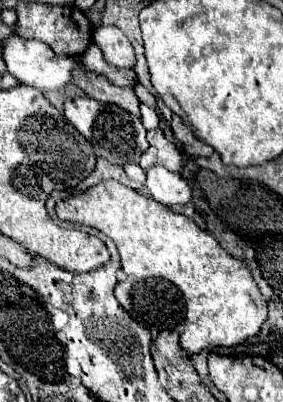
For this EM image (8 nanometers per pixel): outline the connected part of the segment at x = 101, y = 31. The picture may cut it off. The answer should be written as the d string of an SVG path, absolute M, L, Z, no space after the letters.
M99 26L93 32L93 42L101 48L105 62L117 70L129 70L135 66L135 54L123 32L115 26Z

